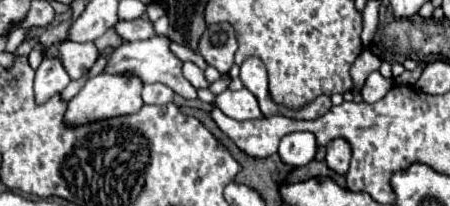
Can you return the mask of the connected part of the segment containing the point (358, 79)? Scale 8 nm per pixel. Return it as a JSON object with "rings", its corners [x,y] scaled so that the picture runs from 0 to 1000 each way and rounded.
{"rings":[[[809,238],[809,248],[800,257],[800,277],[787,296],[782,335],[778,335],[787,422],[800,442],[800,422],[804,422],[809,393],[813,393],[813,374],[818,374],[827,345],[836,345],[844,316],[849,316],[849,296],[844,296],[831,257],[822,257],[818,238]]]}

